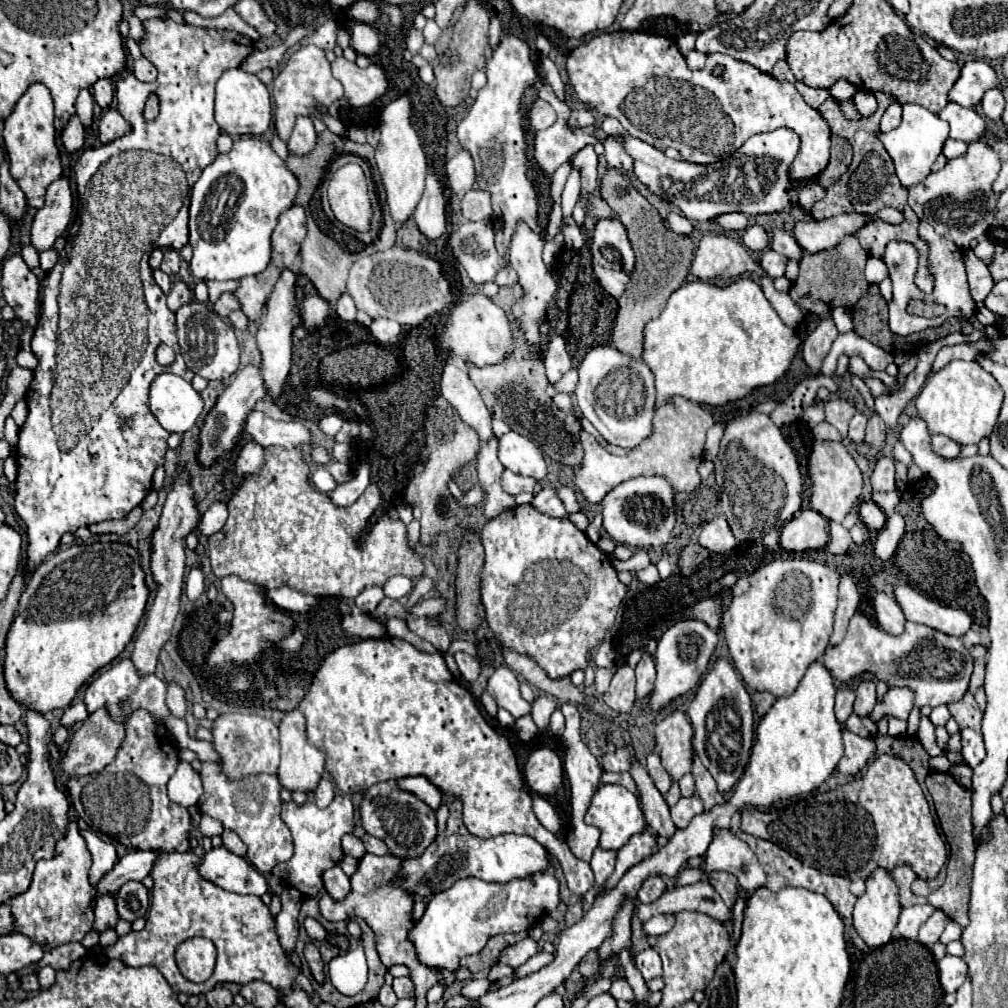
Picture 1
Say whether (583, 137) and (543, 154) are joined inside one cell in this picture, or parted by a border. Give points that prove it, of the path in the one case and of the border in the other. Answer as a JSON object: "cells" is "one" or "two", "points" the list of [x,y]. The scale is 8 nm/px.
{"cells":"one","points":[[542,150]]}

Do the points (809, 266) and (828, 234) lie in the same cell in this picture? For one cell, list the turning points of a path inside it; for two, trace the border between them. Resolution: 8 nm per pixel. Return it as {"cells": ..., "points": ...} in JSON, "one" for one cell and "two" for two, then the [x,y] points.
{"cells":"two","points":[[806,253],[814,254],[819,253],[820,251],[836,249],[836,247],[848,235],[855,235]]}

